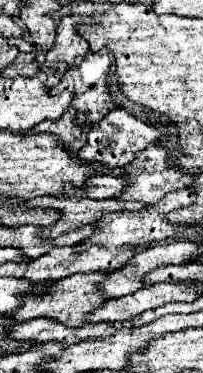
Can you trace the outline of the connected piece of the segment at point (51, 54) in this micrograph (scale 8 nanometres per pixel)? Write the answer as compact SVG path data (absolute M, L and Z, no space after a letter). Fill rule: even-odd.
M65 16L58 25L54 47L46 53L46 63L64 61L70 69L88 53L88 49L88 43L76 33L76 17Z

